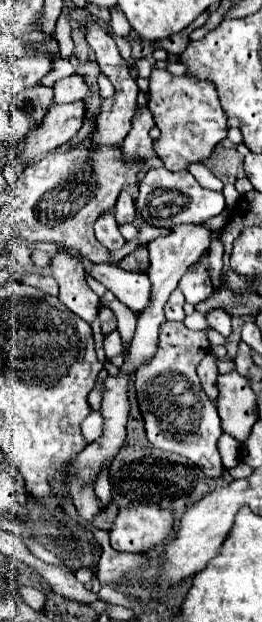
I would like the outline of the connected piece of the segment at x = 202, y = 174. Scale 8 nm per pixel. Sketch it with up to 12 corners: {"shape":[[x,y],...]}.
{"shape":[[195,164],[189,172],[203,188],[223,192],[219,178],[207,166]]}

